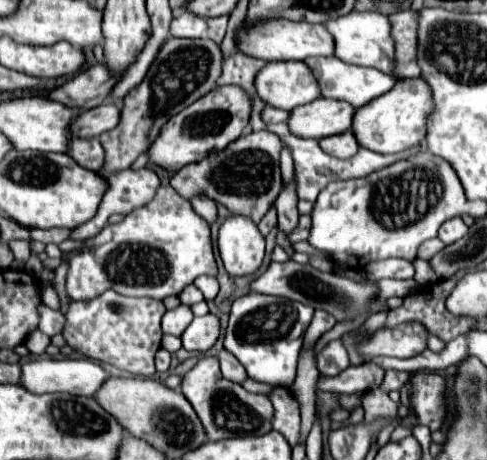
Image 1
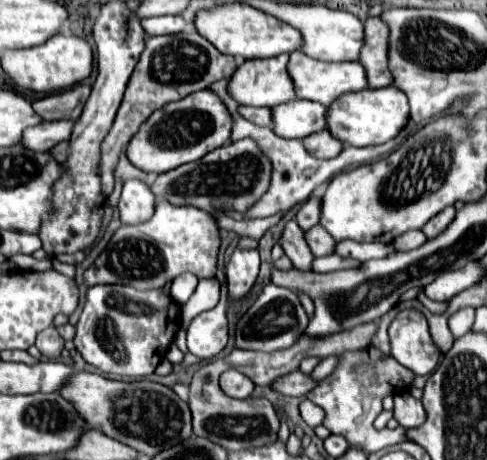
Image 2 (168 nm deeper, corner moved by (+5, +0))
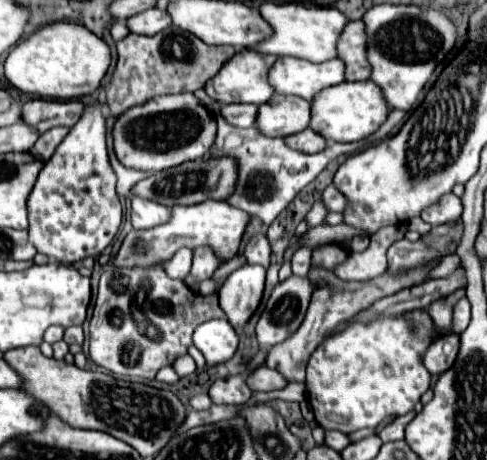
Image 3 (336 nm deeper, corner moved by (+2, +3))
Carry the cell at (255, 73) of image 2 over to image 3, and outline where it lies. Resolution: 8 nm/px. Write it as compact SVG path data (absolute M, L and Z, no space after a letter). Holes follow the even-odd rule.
M241 50L237 52L227 64L223 64L223 68L211 78L211 84L207 84L205 92L219 104L263 104L273 96L273 88L267 82L267 72L273 66L275 56L267 56L267 54L259 54L253 50Z

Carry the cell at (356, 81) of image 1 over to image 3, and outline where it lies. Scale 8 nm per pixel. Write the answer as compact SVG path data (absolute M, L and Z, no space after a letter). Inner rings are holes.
M277 58L267 74L275 94L299 96L303 100L313 100L317 92L327 86L341 84L345 66L341 60L327 62L307 62L301 58Z

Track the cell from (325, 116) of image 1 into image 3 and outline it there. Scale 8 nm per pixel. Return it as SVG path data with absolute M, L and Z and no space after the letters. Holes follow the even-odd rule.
M275 94L267 104L259 106L255 126L267 136L291 136L307 128L311 116L311 104L297 96Z

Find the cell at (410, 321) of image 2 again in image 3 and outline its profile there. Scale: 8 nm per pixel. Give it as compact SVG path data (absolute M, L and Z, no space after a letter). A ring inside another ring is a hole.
M447 334L447 336L441 336L439 340L435 340L429 346L427 354L423 356L423 362L425 362L425 366L431 374L439 376L447 368L451 368L457 354L459 354L459 336Z

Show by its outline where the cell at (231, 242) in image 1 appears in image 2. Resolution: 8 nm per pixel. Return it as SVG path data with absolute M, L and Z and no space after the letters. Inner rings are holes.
M236 247L226 265L226 281L232 297L244 297L254 285L260 269L258 249L240 249Z

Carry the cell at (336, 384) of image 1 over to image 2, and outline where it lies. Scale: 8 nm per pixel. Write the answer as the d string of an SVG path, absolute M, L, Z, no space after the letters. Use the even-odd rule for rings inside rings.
M294 371L286 377L280 377L280 381L274 381L272 387L284 395L290 397L304 397L306 393L310 393L314 387L318 385L318 381L314 381L310 375L304 375L302 371Z

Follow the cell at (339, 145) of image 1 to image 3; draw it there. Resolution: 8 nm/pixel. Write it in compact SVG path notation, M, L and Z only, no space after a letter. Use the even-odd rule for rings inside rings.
M305 128L303 132L299 132L295 136L287 136L285 144L295 150L301 150L301 152L321 152L327 146L325 138L319 136L317 132L313 132L311 128Z

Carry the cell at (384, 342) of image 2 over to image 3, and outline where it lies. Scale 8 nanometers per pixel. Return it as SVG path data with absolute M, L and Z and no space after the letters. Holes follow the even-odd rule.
M466 297L462 298L455 304L455 310L453 310L453 332L455 334L461 334L467 324L471 320L470 304Z

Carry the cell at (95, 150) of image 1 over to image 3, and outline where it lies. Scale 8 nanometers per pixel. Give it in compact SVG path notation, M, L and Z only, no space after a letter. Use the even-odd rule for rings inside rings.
M51 128L51 130L43 132L43 134L39 136L39 140L35 142L33 152L35 152L35 154L41 154L43 160L49 160L51 154L55 152L55 148L59 146L59 142L67 136L67 132L69 132L69 128Z

